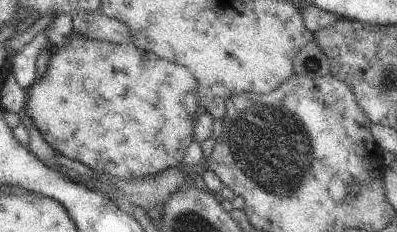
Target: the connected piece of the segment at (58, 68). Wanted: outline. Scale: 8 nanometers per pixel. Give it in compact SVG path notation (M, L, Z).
M73 39L66 46L61 46L52 51L51 59L47 63L47 70L43 77L38 83L33 83L29 89L31 91L26 95L28 100L25 101L25 116L33 119L32 125L36 126L43 139L51 147L61 151L61 154L65 155L65 157L87 165L94 172L117 177L117 179L123 181L151 177L151 175L157 175L157 173L161 173L165 169L181 166L185 151L191 145L193 129L195 129L195 123L197 123L201 112L201 108L197 105L197 81L195 81L195 75L190 69L183 67L183 65L175 65L175 63L159 57L155 52L135 47L130 43L112 44L97 40Z

